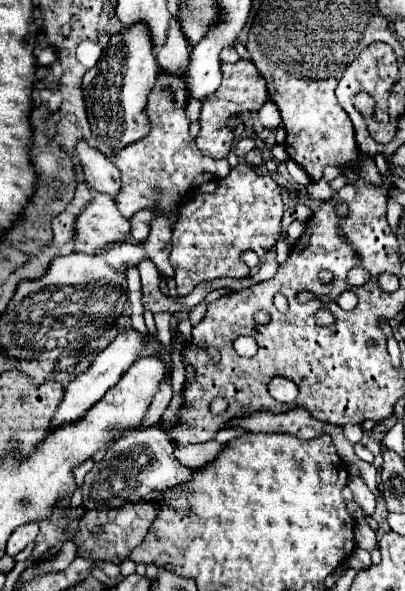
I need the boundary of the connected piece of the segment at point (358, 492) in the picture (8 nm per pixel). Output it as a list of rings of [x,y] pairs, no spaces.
[[[350,475],[348,487],[352,489],[354,501],[362,507],[362,511],[366,513],[366,517],[372,517],[372,515],[374,515],[374,509],[376,509],[376,499],[374,499],[372,491],[366,487],[364,479],[362,479],[362,477],[352,477],[352,475]]]

